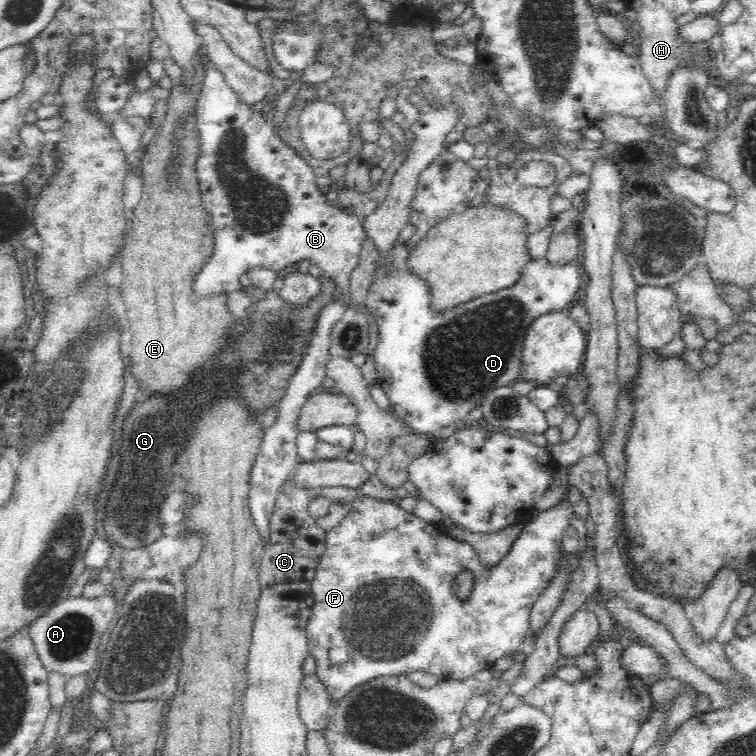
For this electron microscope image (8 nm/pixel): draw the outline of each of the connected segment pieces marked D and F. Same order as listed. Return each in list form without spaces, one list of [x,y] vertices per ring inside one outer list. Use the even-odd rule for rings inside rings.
[[[464,159],[454,163],[438,164],[431,160],[417,176],[413,186],[413,197],[407,210],[407,221],[393,240],[394,246],[388,254],[376,258],[374,274],[370,278],[370,290],[366,294],[366,307],[378,325],[378,340],[374,350],[377,384],[390,400],[394,416],[400,418],[406,431],[429,434],[440,428],[454,425],[468,413],[480,406],[481,401],[494,388],[513,385],[519,380],[519,364],[523,351],[523,336],[530,324],[548,312],[567,311],[576,298],[581,282],[586,281],[585,266],[574,260],[566,264],[553,264],[546,256],[530,260],[523,274],[514,286],[498,290],[448,308],[435,310],[432,305],[433,289],[428,280],[410,269],[409,259],[413,250],[417,250],[426,238],[430,228],[444,220],[449,214],[465,208],[472,200],[484,198],[490,190],[490,179],[482,178],[480,172],[466,164]]]
[[[361,492],[351,500],[352,508],[350,512],[341,520],[330,532],[326,532],[326,539],[323,540],[323,553],[315,566],[315,577],[311,587],[314,593],[314,612],[310,616],[308,624],[308,654],[316,660],[316,673],[318,677],[326,683],[328,691],[332,695],[332,702],[342,698],[352,687],[362,684],[374,677],[408,674],[413,670],[424,670],[435,674],[438,679],[464,680],[469,676],[475,675],[486,665],[490,665],[494,660],[502,657],[510,657],[518,652],[522,642],[526,639],[529,627],[529,616],[534,604],[536,604],[542,592],[550,586],[550,582],[556,578],[560,572],[560,562],[564,560],[567,553],[562,548],[562,538],[566,528],[569,526],[570,518],[574,513],[574,508],[566,496],[552,508],[539,513],[534,513],[531,518],[522,525],[521,534],[512,544],[511,550],[500,560],[497,566],[488,568],[479,559],[478,553],[466,542],[456,540],[446,533],[442,533],[435,528],[431,522],[425,521],[404,511],[398,502],[394,500],[385,501],[384,499],[373,498],[363,495]],[[464,569],[474,573],[474,590],[470,600],[463,604],[451,593],[451,584],[454,577]]]

